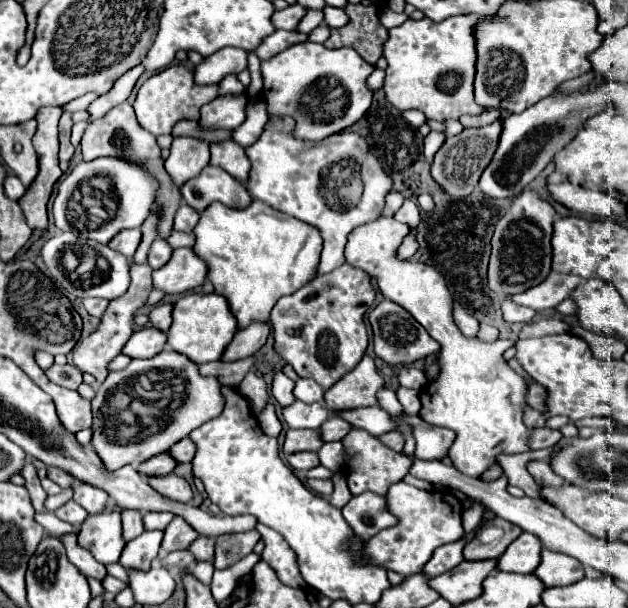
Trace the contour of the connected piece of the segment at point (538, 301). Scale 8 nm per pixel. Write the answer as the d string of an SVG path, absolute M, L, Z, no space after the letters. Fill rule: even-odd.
M551 272L545 278L545 284L537 284L517 296L511 296L511 302L533 308L535 312L549 310L549 308L557 306L561 300L565 300L571 294L571 290L581 282L583 282L583 278L579 278L579 276Z

